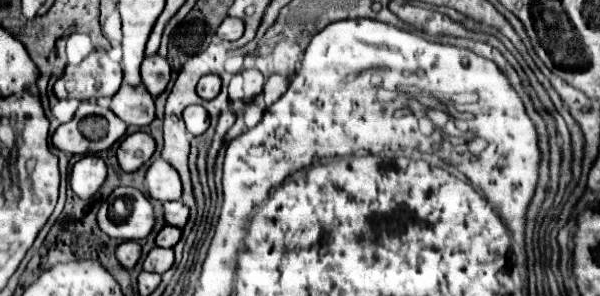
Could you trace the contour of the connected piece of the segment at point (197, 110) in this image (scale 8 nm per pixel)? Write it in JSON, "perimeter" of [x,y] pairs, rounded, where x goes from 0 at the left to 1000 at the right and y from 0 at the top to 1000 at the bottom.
{"perimeter":[[[312,358],[305,378],[305,405],[312,419],[312,439],[318,459],[332,459],[348,432],[348,385],[338,358]]]}

